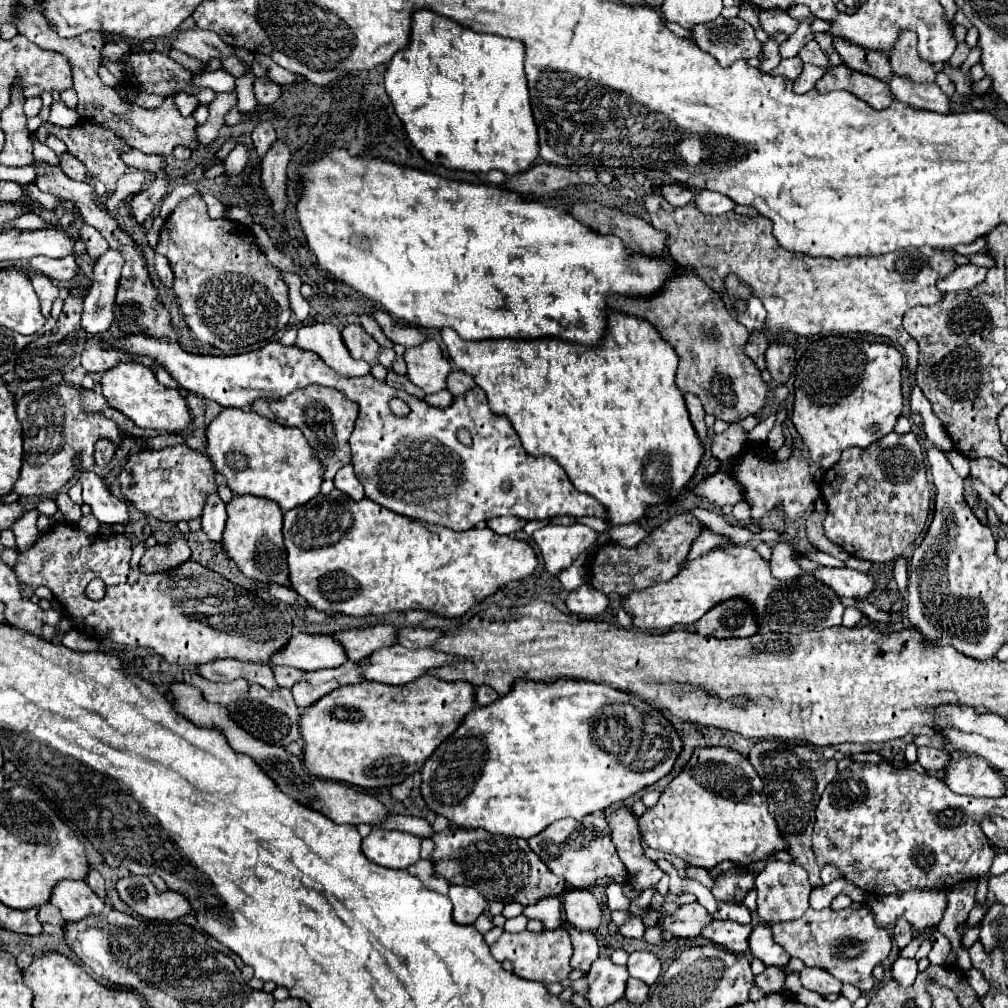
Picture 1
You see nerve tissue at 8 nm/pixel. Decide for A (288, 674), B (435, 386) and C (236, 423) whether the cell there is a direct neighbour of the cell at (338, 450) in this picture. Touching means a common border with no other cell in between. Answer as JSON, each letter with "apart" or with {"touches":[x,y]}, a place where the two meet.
{"A":"apart","B":"apart","C":{"touches":[300,431]}}

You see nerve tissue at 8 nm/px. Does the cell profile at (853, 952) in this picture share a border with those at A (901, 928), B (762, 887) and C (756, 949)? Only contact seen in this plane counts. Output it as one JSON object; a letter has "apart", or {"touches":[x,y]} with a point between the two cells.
{"A":{"touches":[891,938]},"B":{"touches":[789,920]},"C":{"touches":[778,942]}}

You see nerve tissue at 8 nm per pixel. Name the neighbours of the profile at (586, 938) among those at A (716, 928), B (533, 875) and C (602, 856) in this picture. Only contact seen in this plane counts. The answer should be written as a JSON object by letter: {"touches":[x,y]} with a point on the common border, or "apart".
{"A":"apart","B":"apart","C":"apart"}

